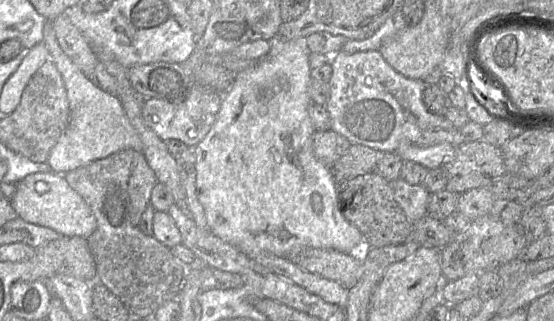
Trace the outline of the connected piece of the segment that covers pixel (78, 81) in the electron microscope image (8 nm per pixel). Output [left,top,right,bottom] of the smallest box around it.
[43,20,142,175]

